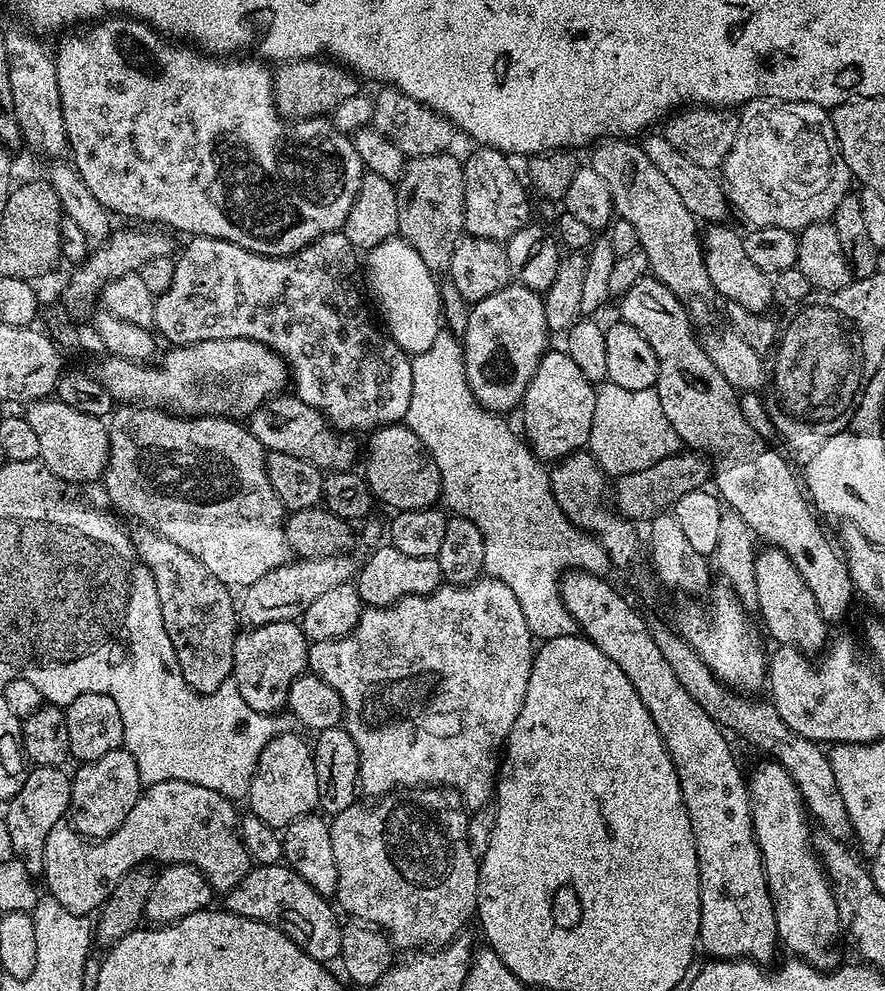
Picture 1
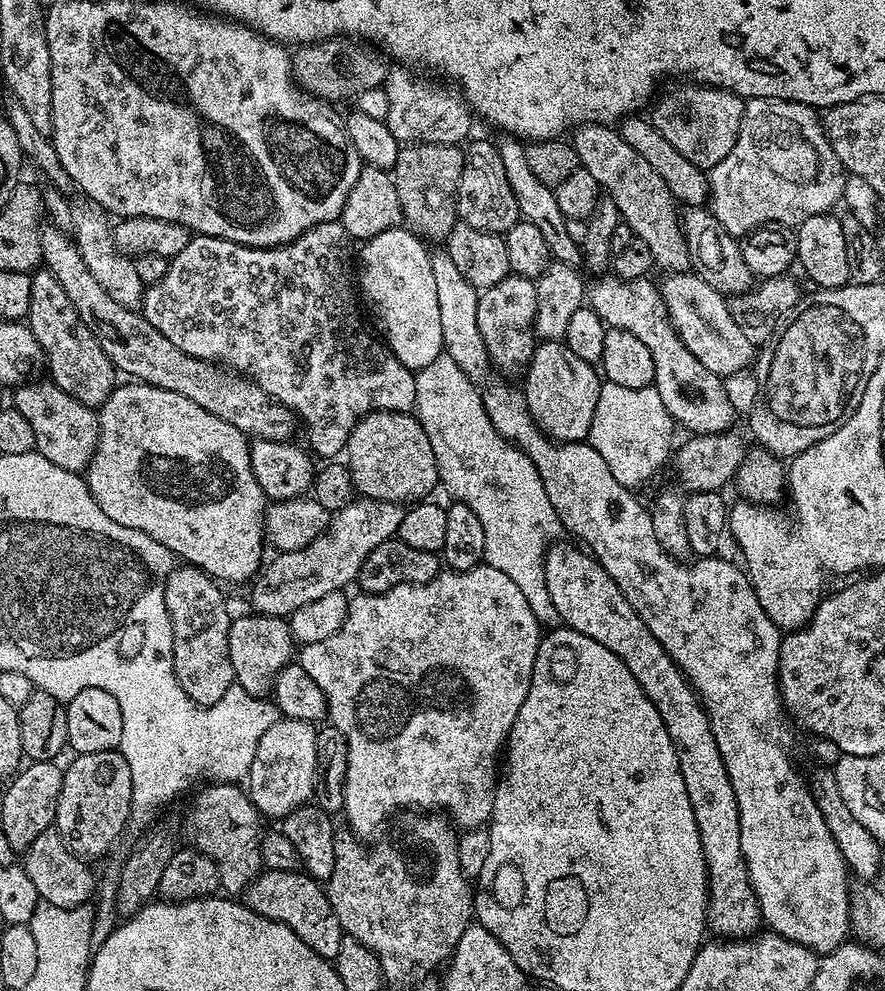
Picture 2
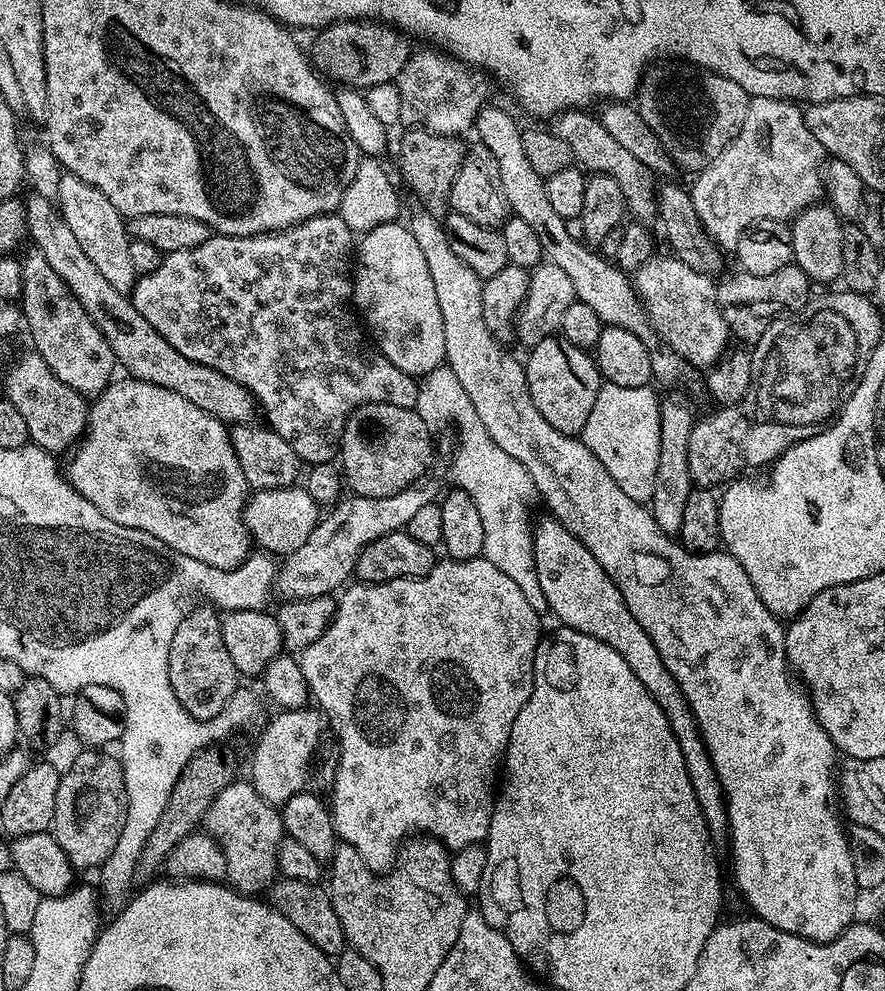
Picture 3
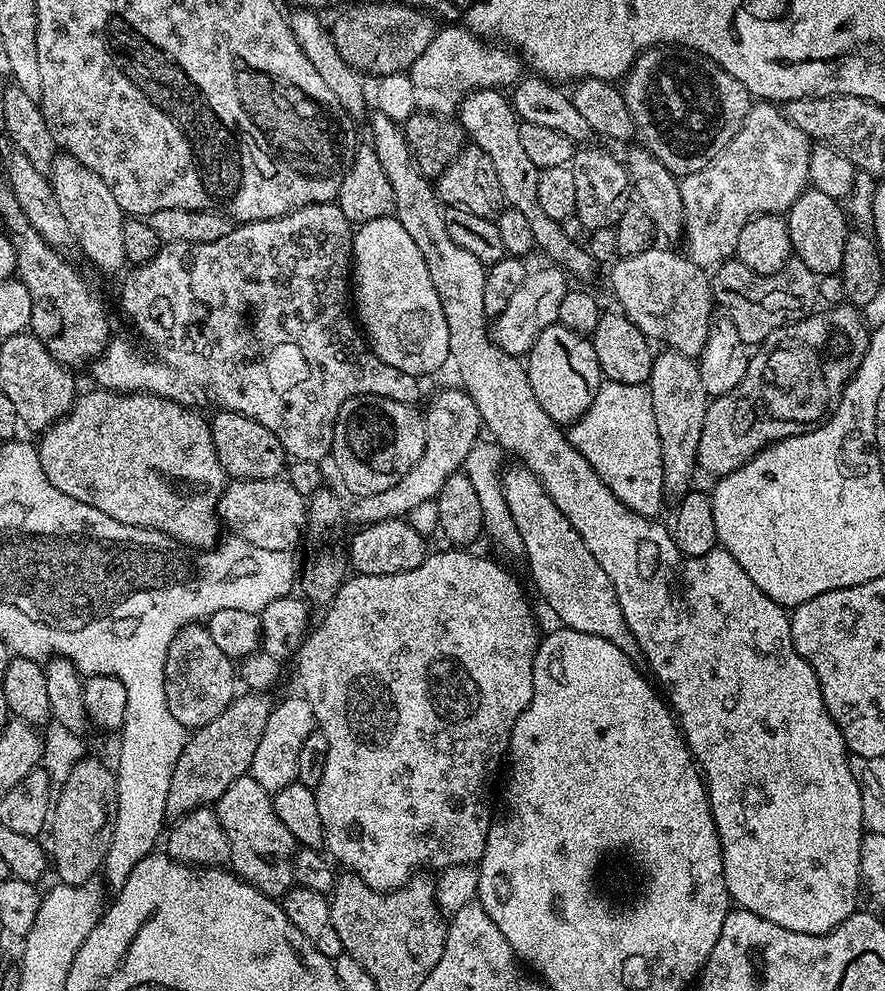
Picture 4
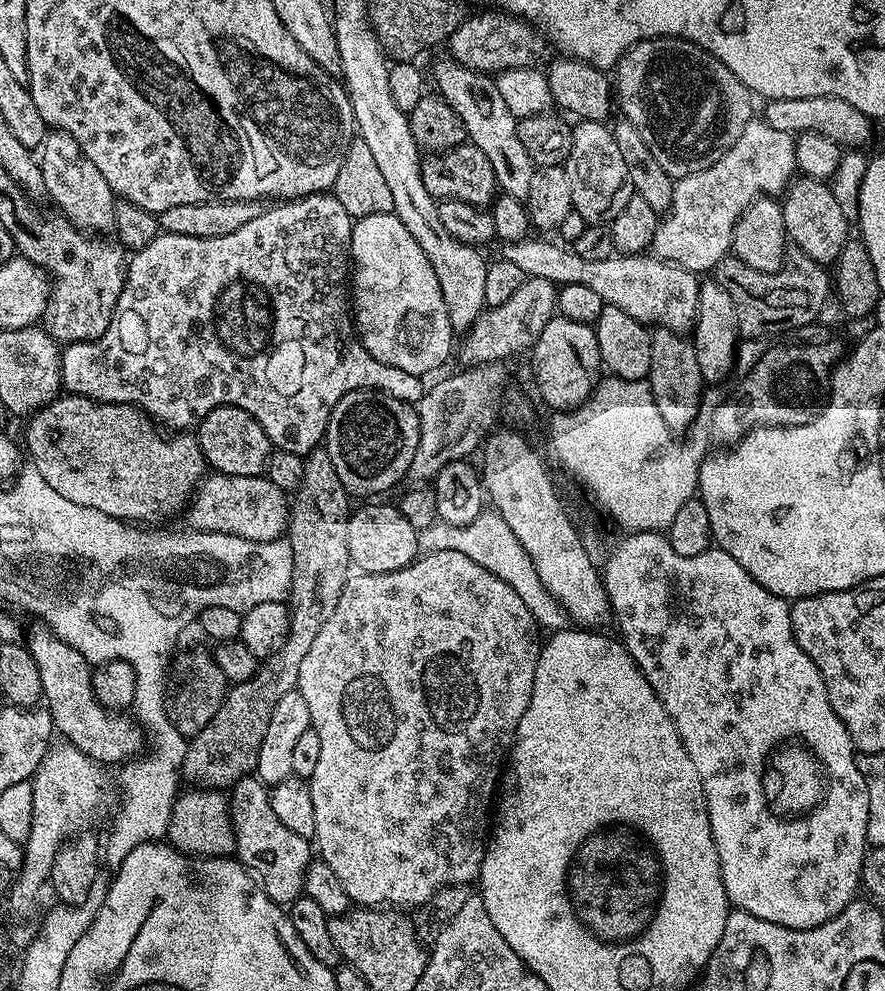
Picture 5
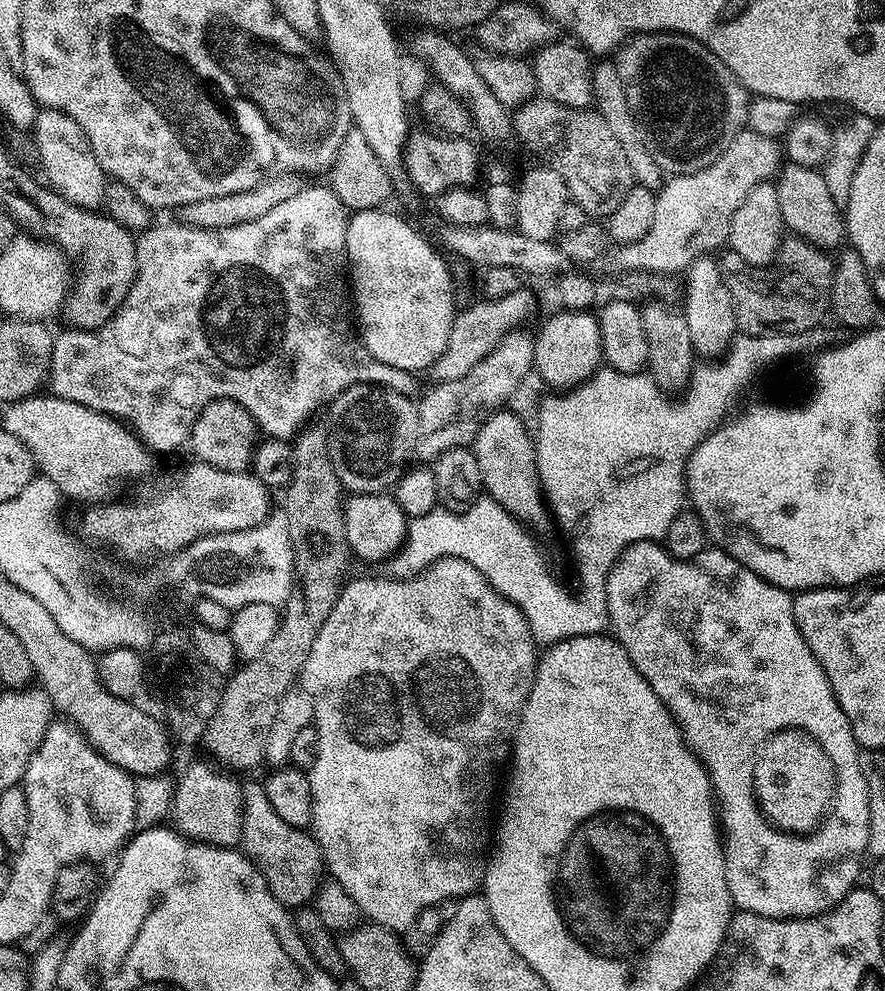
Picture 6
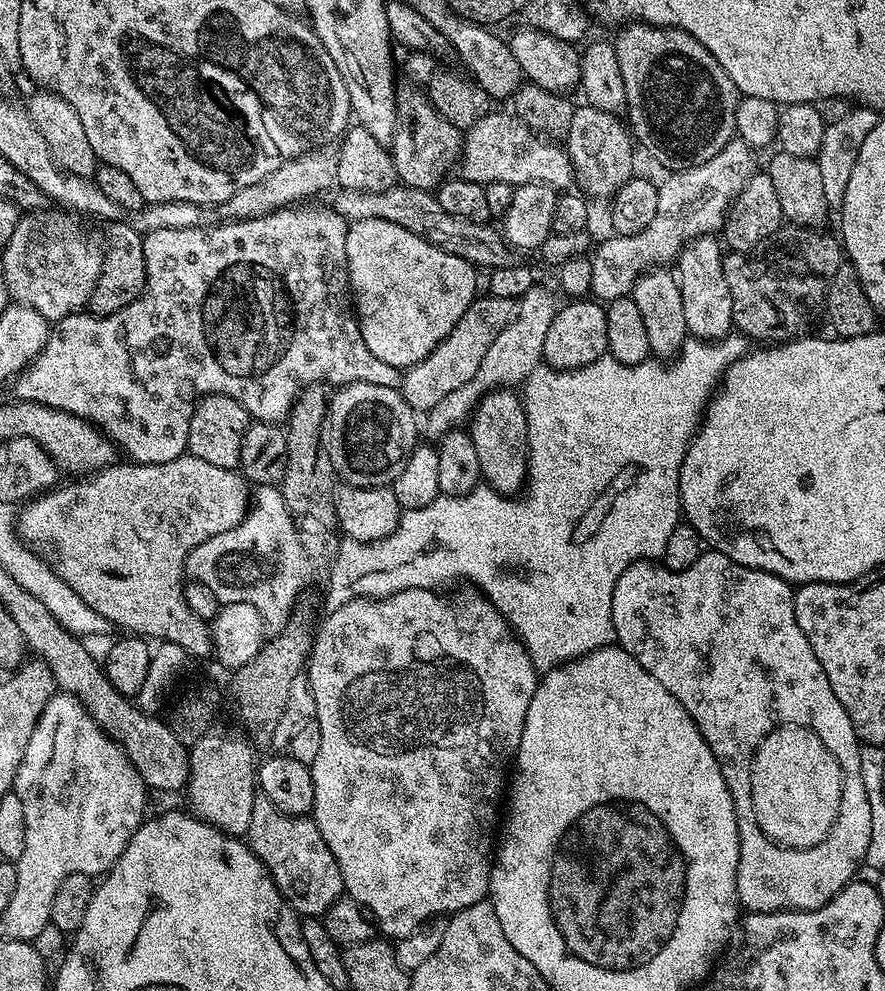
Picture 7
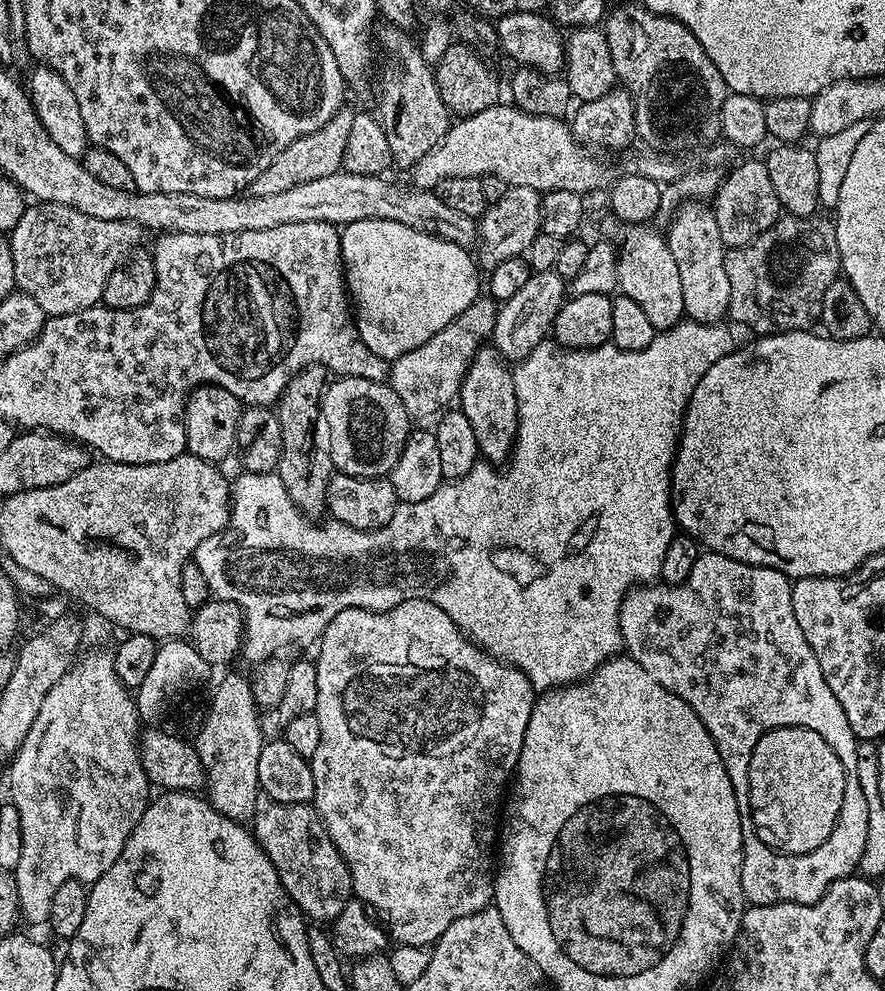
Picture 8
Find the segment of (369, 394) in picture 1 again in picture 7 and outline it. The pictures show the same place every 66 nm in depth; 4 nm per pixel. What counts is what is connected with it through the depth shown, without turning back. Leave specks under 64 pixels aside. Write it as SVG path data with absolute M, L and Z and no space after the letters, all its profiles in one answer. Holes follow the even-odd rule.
M285 206L283 208L277 208L269 212L265 212L255 218L240 218L235 222L224 222L228 224L216 224L213 228L209 226L201 226L198 228L187 228L186 230L154 230L153 232L143 233L144 238L144 257L146 258L146 282L144 283L144 292L134 302L130 302L130 306L126 306L122 310L118 310L114 314L109 316L94 316L89 314L87 311L81 310L78 312L72 312L66 318L55 321L51 325L51 332L49 337L46 338L46 344L42 347L40 353L28 364L27 368L16 377L14 381L14 387L16 387L15 395L21 400L29 400L35 404L41 404L42 406L50 406L54 410L62 410L63 412L69 412L74 414L78 418L88 420L92 423L95 428L100 429L113 444L116 445L117 449L121 453L124 452L129 461L137 464L161 464L162 462L170 462L174 458L185 455L188 452L188 435L190 434L190 422L191 416L195 412L196 403L201 397L208 395L229 395L230 398L234 398L235 402L238 402L248 411L249 417L253 421L263 422L265 424L280 424L281 422L287 421L289 412L292 411L292 403L298 398L298 394L306 386L311 384L327 384L329 386L341 386L350 383L366 382L373 383L377 386L386 386L399 389L402 384L402 372L401 369L390 366L390 362L382 362L382 358L376 357L370 346L366 346L366 342L362 338L362 330L360 329L360 321L356 319L356 313L354 311L354 301L350 291L350 285L348 282L348 263L346 262L346 234L348 233L349 221L346 220L340 213L336 212L334 207L327 206L327 208L302 208L306 206Z

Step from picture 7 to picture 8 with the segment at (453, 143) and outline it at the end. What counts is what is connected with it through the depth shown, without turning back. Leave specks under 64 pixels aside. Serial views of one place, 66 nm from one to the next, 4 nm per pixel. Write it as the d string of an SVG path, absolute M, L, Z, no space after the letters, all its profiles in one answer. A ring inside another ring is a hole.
M385 23L380 32L374 36L378 45L378 84L380 80L380 112L378 119L386 130L386 139L390 141L390 154L393 165L398 169L411 170L420 159L442 138L452 127L454 120L450 115L446 102L442 102L442 94L438 94L438 82L433 65L426 62L417 37L411 31L396 28L393 24Z

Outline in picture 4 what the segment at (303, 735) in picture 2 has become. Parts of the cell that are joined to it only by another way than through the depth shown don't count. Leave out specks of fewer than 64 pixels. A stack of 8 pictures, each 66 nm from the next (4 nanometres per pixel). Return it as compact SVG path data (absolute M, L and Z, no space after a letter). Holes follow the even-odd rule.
M302 694L288 696L280 705L277 703L266 718L266 730L262 730L262 742L258 742L258 751L254 753L254 762L250 769L254 782L258 782L258 786L262 786L269 794L297 783L300 755L310 734L317 731L317 728L314 710Z

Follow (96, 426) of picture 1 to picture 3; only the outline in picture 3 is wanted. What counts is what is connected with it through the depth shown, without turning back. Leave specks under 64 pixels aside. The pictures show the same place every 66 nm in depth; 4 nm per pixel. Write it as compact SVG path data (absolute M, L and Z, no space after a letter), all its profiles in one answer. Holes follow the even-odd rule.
M35 350L22 353L9 366L8 373L4 376L3 395L18 409L18 414L22 414L29 441L39 448L45 448L47 452L67 453L83 436L88 426L89 401L70 390L70 386L66 386L62 378L55 376Z

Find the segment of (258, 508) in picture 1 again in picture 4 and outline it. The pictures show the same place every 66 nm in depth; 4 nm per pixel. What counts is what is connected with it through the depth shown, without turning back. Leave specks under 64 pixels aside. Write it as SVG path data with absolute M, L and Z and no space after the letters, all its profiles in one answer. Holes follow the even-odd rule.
M107 390L95 391L88 392L85 396L84 393L77 395L76 402L68 414L56 424L50 425L39 437L40 461L46 478L50 478L50 482L54 482L54 486L58 486L58 490L62 490L62 494L70 494L70 498L78 498L78 502L86 502L86 506L94 506L94 510L102 510L102 514L110 514L110 518L114 518L126 526L158 530L193 550L217 547L218 541L221 539L220 532L222 533L222 521L218 515L220 496L229 483L230 477L224 471L222 462L219 461L218 454L215 452L214 438L211 436L211 423L207 419L204 421L198 413L192 412L196 410L191 407L175 404L164 396L154 396L150 392L125 394Z

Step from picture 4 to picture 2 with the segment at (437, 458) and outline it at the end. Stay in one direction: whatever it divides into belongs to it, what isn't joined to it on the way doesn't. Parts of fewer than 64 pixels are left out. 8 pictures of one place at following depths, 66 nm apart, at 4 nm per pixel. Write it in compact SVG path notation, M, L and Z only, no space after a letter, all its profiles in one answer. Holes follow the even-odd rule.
M354 498L342 510L331 517L328 530L310 546L302 550L290 550L273 555L273 560L261 567L251 581L253 613L262 616L291 616L294 610L315 602L325 594L347 589L347 584L357 579L362 570L362 562L382 542L393 539L402 526L405 505L392 501L378 501Z

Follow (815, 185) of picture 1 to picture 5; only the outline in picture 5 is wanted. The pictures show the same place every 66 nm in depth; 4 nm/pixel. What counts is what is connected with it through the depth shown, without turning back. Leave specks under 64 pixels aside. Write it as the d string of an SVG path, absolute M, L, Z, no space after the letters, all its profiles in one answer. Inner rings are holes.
M753 118L746 130L742 130L738 142L726 149L722 158L714 162L714 166L706 166L706 170L698 170L698 174L681 176L673 183L672 204L668 211L663 213L658 230L654 234L651 251L661 259L680 264L690 272L711 273L717 262L731 253L734 226L740 215L761 196L779 197L792 183L798 172L794 158L795 145L793 133L776 130L763 118Z

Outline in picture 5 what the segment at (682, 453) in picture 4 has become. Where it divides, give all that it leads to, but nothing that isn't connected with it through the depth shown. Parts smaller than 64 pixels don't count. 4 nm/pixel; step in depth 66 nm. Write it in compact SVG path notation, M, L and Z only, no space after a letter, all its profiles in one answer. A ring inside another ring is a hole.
M663 327L652 332L646 383L652 389L662 422L666 422L673 434L687 433L693 427L692 419L700 412L700 395L706 389L706 381L702 378L702 370L698 370L698 354L694 354L691 341L685 335Z

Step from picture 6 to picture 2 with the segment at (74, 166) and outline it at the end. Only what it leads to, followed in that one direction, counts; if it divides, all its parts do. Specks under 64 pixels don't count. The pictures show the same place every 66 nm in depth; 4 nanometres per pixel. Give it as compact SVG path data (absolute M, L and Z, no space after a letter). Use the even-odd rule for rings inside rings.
M77 203L74 207L73 233L90 274L94 274L94 278L98 278L98 282L102 282L106 294L110 294L110 298L114 298L114 302L118 302L118 306L139 309L144 302L146 285L142 282L142 278L138 278L135 259L125 256L116 247L116 239L112 237L113 225L108 224L108 220L110 221L109 213L94 203L83 203Z

